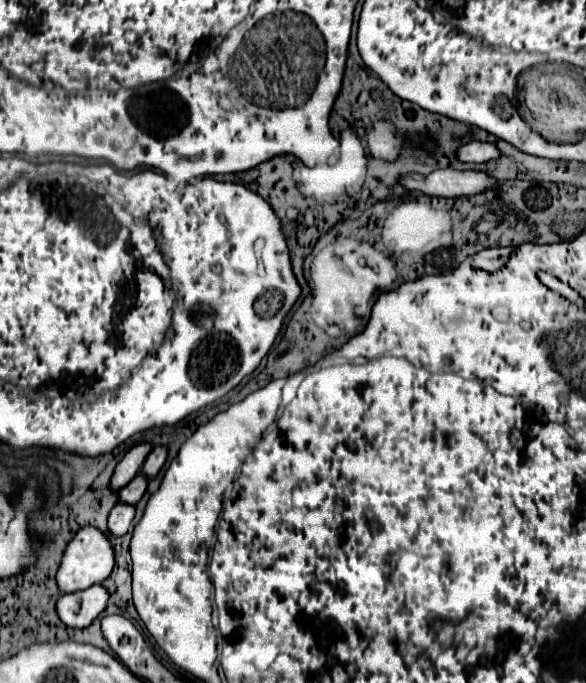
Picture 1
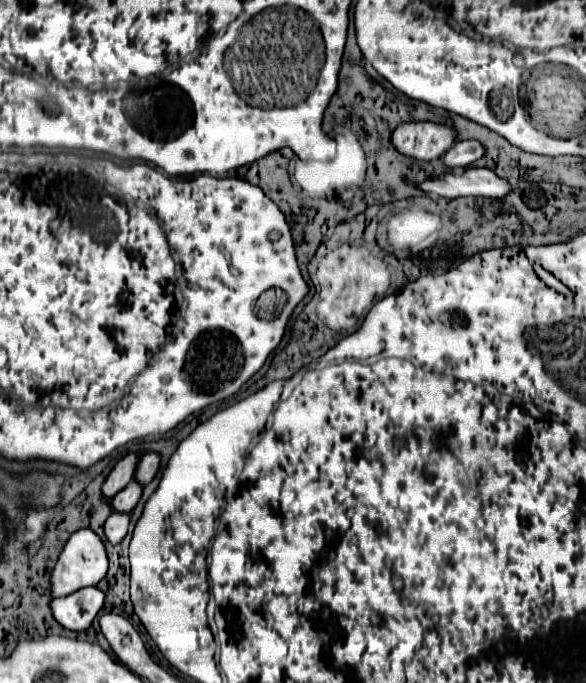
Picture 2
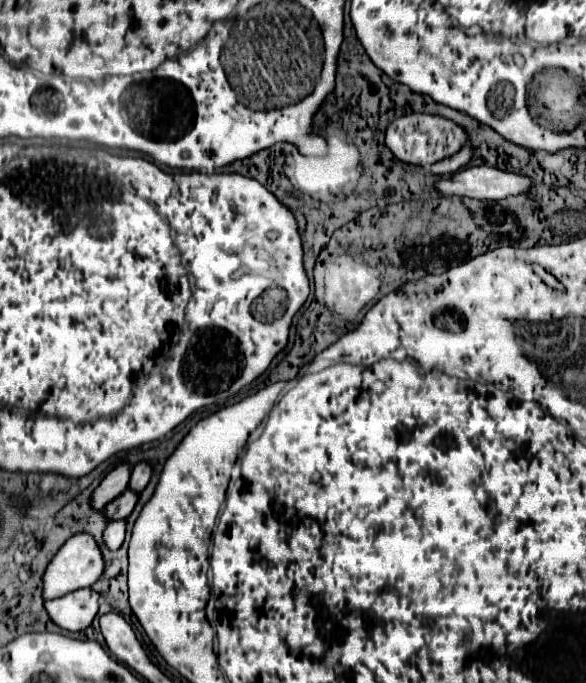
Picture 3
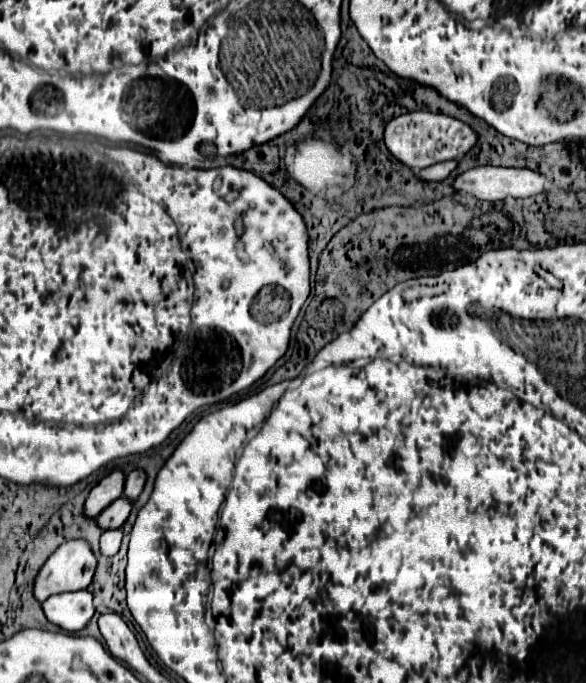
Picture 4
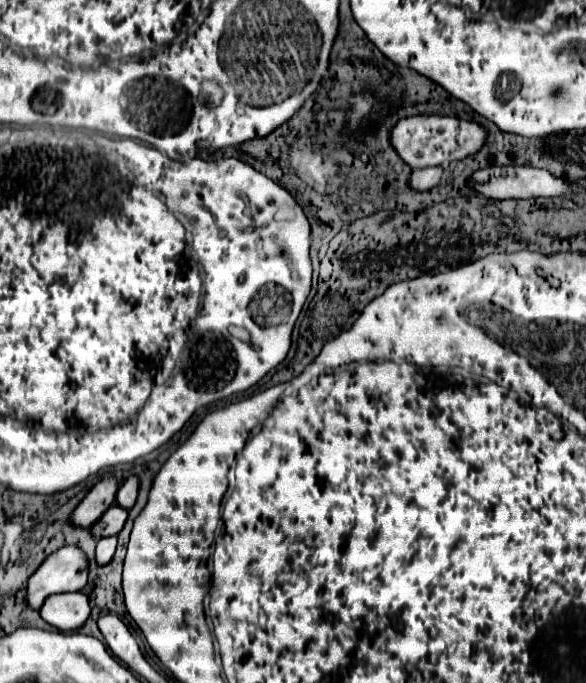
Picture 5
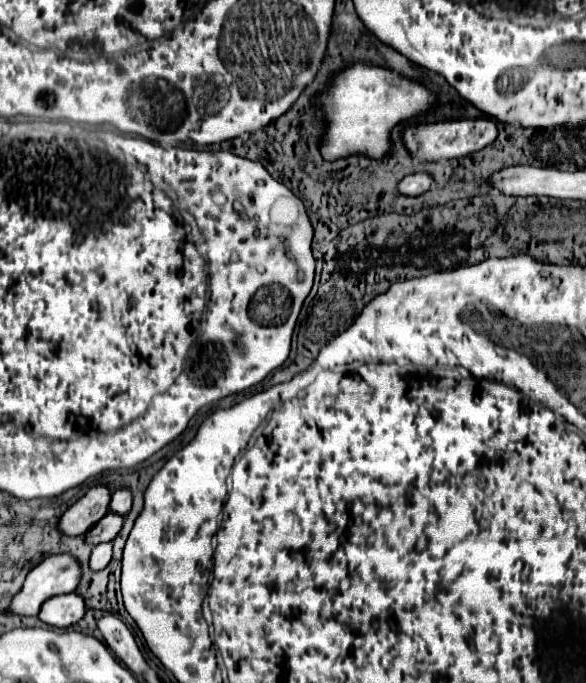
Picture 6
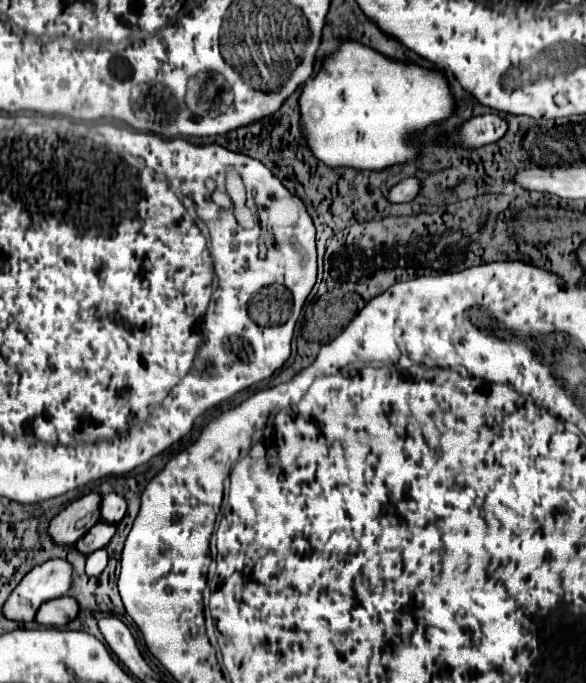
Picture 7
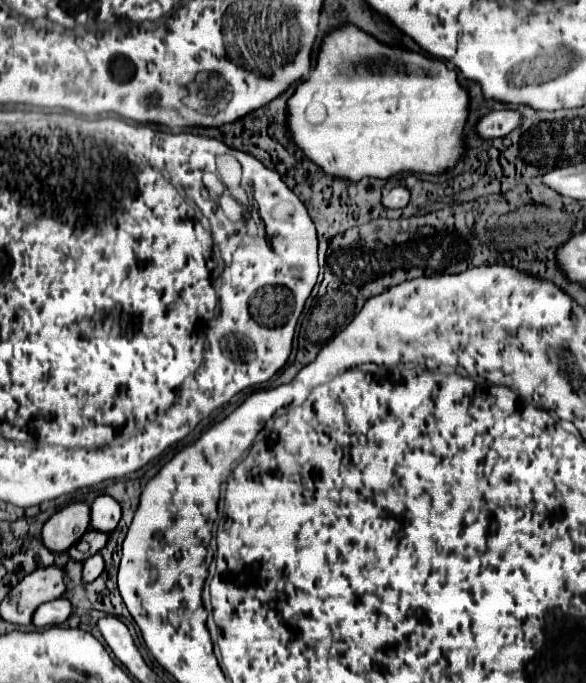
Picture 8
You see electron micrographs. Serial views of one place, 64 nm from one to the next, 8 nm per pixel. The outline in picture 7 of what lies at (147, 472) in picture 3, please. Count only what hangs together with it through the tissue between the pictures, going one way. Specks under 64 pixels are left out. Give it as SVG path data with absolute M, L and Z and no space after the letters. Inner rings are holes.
M104 494L100 500L100 522L118 524L126 514L126 500L118 494Z

